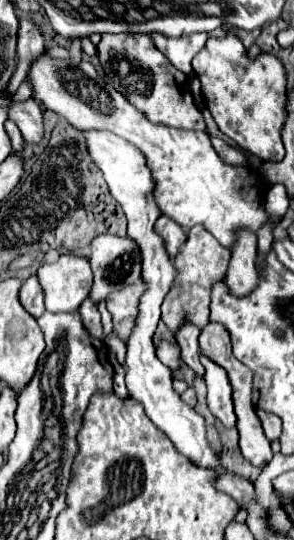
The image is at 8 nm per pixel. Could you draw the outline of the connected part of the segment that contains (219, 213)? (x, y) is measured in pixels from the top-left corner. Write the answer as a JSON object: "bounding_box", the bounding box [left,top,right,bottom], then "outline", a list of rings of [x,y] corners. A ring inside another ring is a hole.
{"bounding_box":[29,54,265,248],"outline":[[[41,54],[29,72],[33,84],[33,96],[65,118],[73,128],[79,130],[109,130],[123,140],[137,146],[153,172],[157,182],[153,198],[161,214],[173,218],[185,232],[197,224],[205,226],[223,246],[231,248],[235,228],[251,228],[257,232],[265,222],[263,210],[265,192],[257,184],[257,172],[247,166],[227,166],[213,150],[209,136],[195,130],[177,130],[169,126],[151,124],[137,108],[133,108],[117,90],[107,86],[103,76],[89,62],[71,66],[67,60],[51,60]]]}

